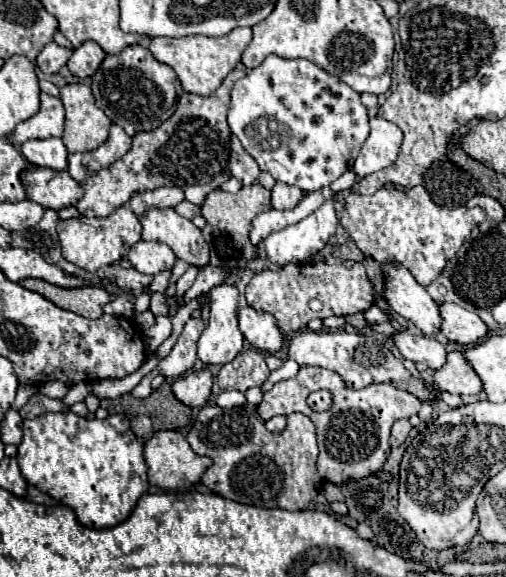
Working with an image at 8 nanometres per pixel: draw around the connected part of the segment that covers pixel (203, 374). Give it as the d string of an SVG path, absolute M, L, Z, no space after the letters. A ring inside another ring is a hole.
M201 367L177 379L173 383L173 393L187 407L203 407L211 397L211 385L213 385L213 375L209 367Z

